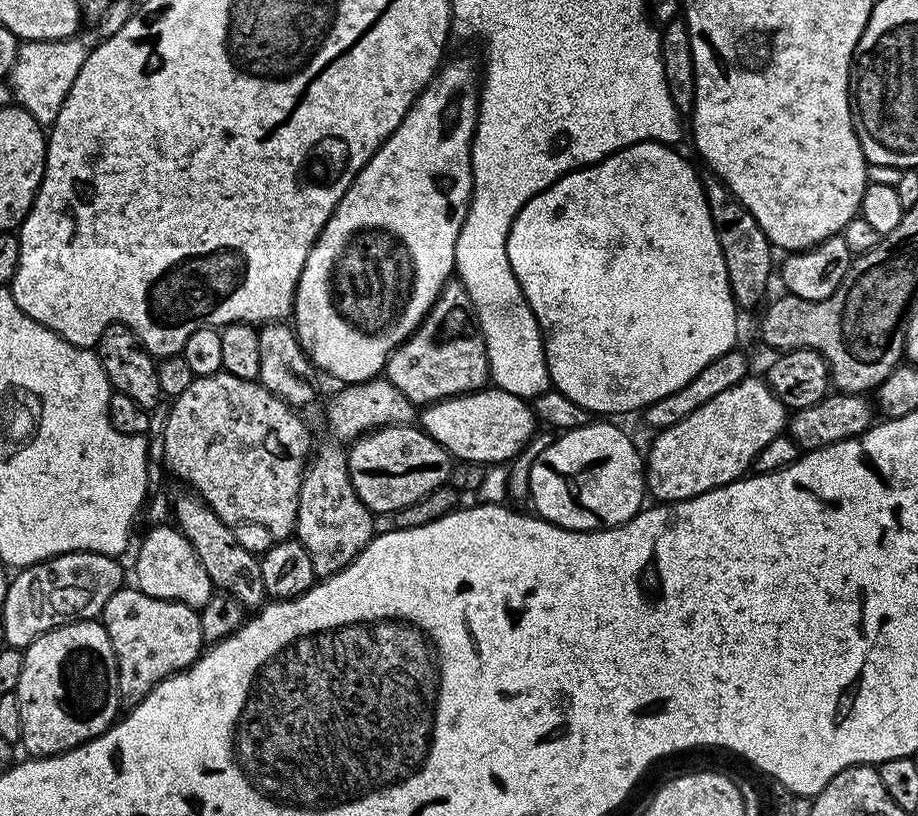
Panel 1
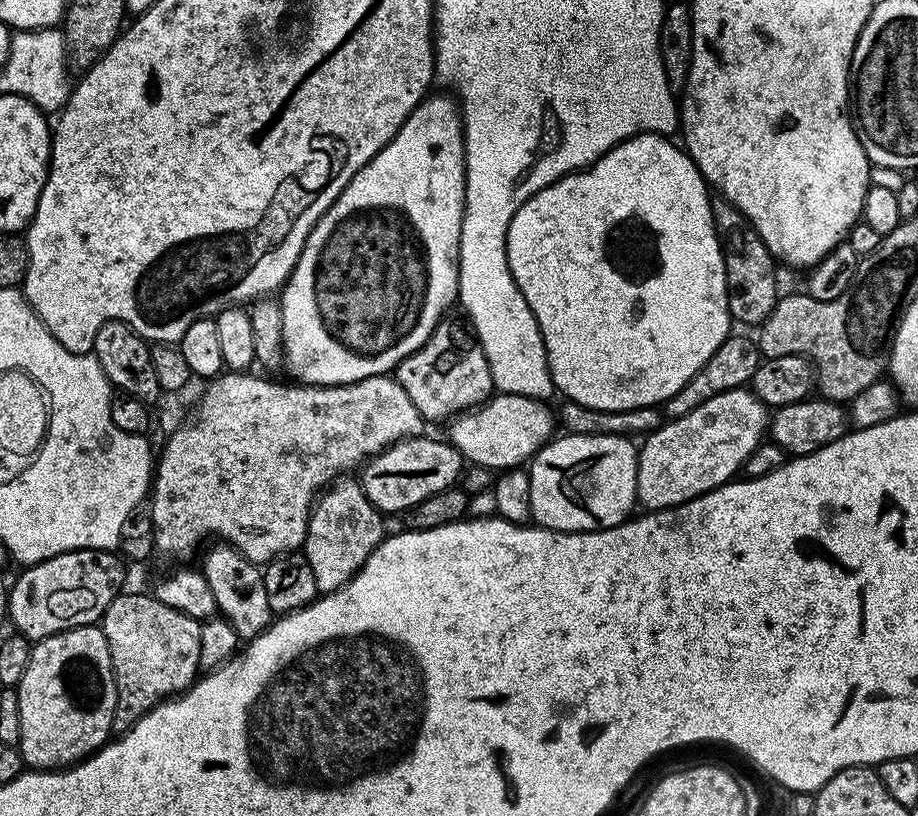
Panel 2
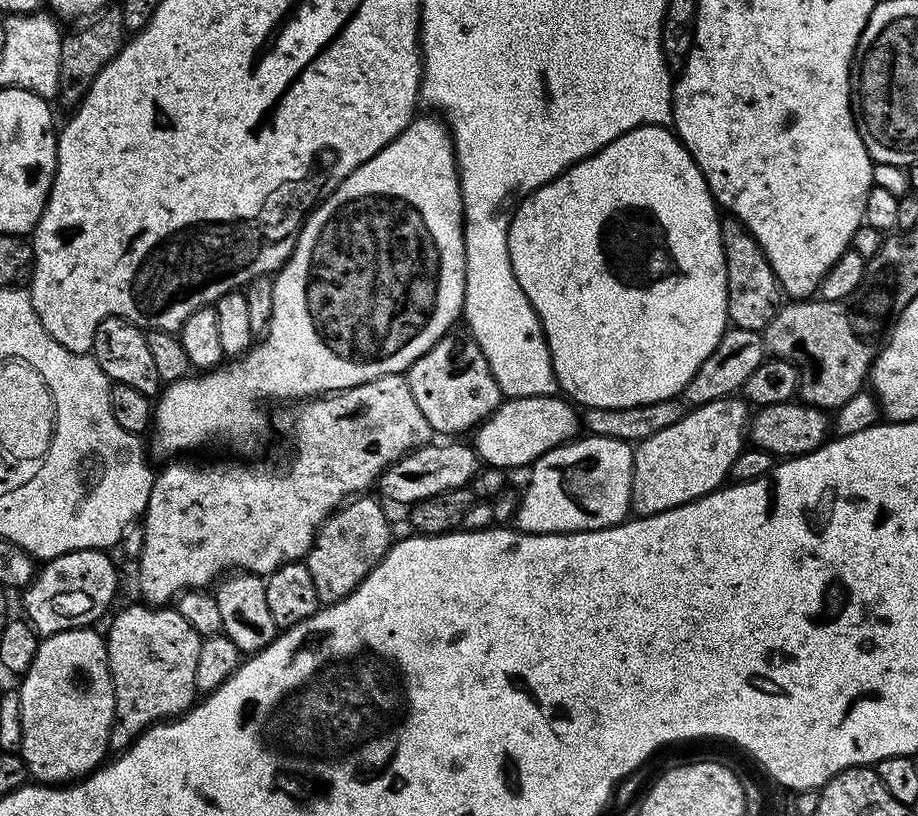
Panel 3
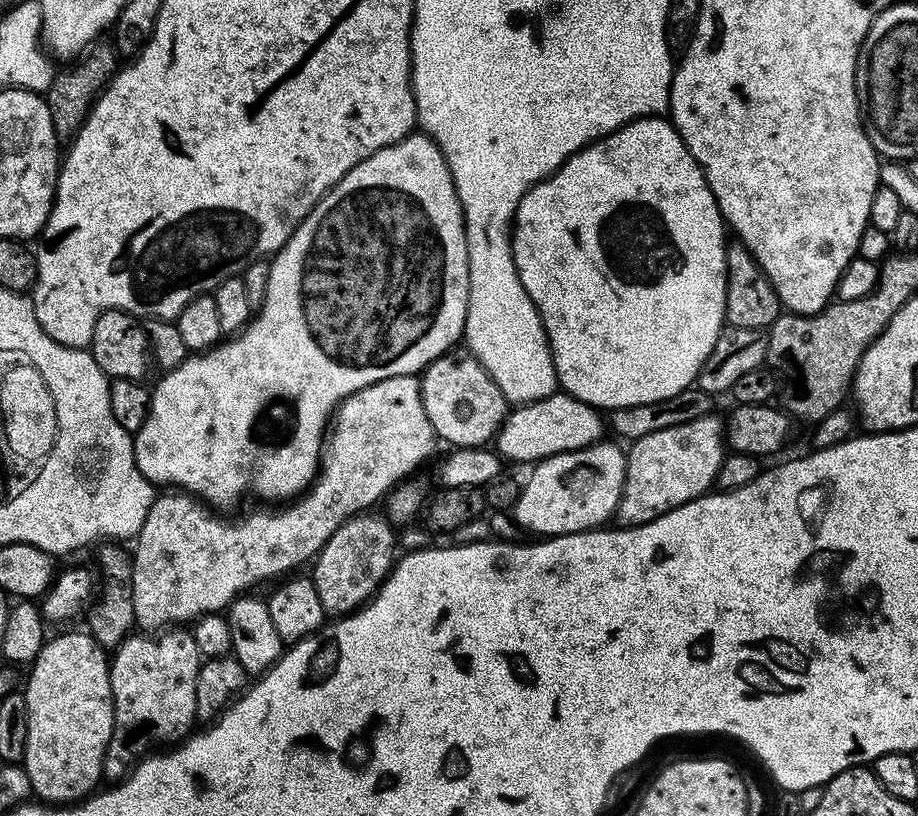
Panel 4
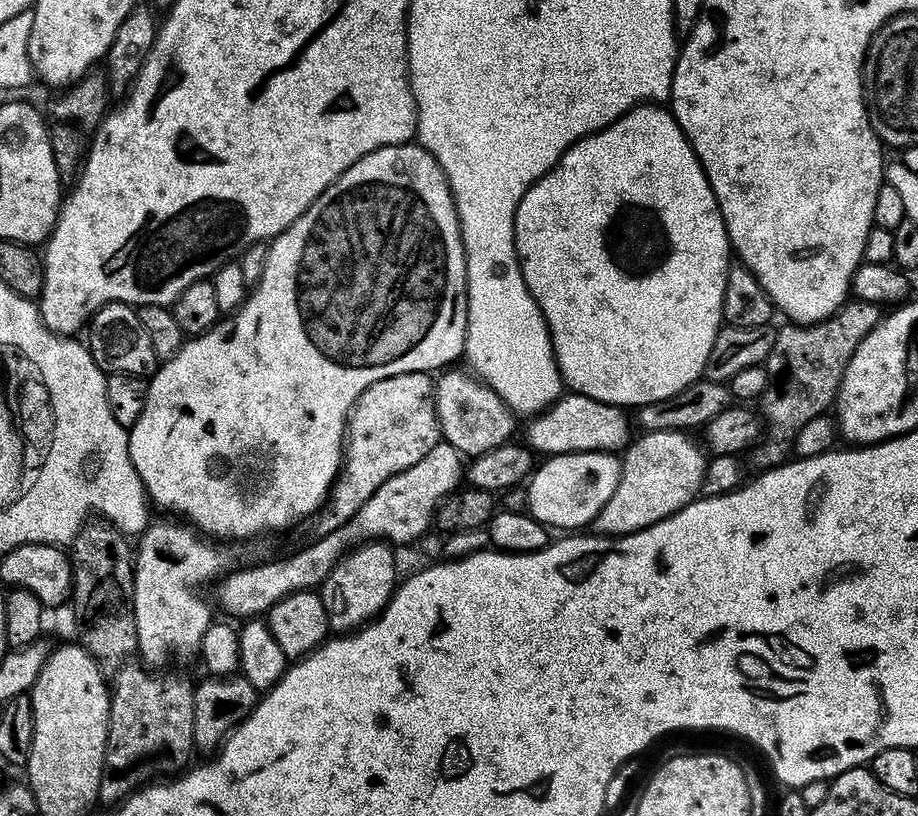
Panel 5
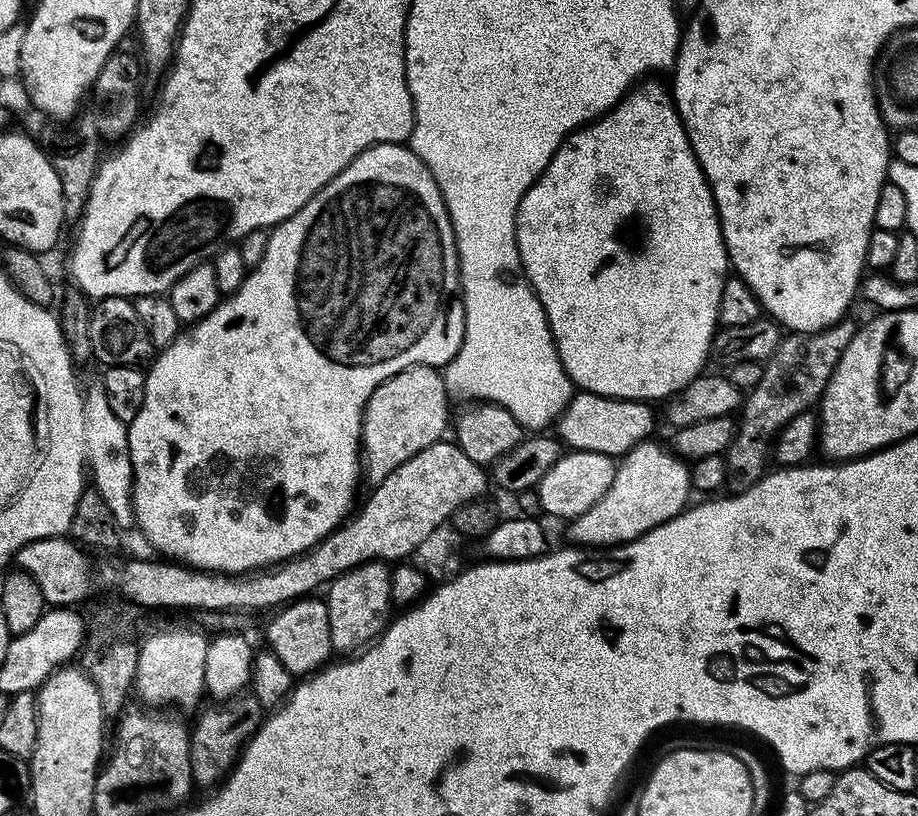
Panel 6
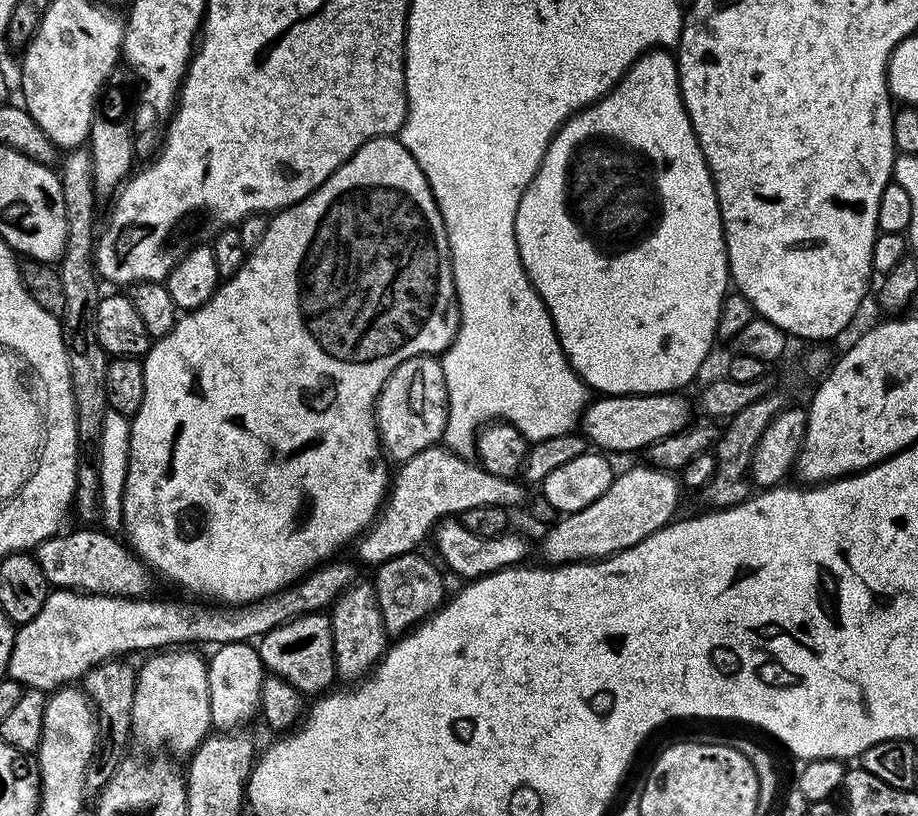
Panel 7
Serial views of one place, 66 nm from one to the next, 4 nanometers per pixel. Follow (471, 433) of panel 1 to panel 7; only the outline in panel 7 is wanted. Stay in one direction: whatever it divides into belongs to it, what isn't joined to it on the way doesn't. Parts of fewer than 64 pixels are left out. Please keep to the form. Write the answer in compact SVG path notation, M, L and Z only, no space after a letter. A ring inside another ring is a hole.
M680 394L659 396L606 396L593 399L584 409L582 432L597 449L605 453L647 450L662 438L680 432L689 423L688 404Z

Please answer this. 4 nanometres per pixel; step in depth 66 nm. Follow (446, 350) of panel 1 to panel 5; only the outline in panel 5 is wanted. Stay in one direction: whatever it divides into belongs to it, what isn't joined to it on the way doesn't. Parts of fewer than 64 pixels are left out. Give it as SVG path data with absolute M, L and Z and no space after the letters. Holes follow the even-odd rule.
M452 366L435 377L436 417L443 443L454 446L465 458L475 458L509 443L515 437L512 435L516 432L518 416L489 384L471 371L463 371Z

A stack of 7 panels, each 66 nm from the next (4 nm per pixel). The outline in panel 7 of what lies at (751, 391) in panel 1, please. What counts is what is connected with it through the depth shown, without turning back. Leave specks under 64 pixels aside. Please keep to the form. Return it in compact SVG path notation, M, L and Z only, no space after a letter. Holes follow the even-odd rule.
M641 462L637 468L626 469L613 479L612 485L597 500L590 502L590 506L580 512L561 515L545 531L548 533L540 544L543 563L555 566L595 562L642 542L642 538L672 523L680 504L680 492L682 485L679 479L662 468Z

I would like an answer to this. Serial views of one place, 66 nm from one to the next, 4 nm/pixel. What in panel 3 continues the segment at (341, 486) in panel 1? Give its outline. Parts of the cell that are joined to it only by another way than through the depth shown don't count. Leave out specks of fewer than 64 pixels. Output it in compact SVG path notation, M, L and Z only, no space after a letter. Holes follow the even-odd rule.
M361 494L341 504L335 512L331 512L324 525L320 527L312 543L312 549L308 551L306 563L310 570L310 578L314 578L314 590L318 594L321 605L336 604L340 600L346 599L367 578L370 570L374 570L374 566L378 566L378 562L382 562L382 558L394 543L392 524L388 521L387 514L384 513L383 506L385 507L385 505L379 499L371 500L370 497L371 495Z

